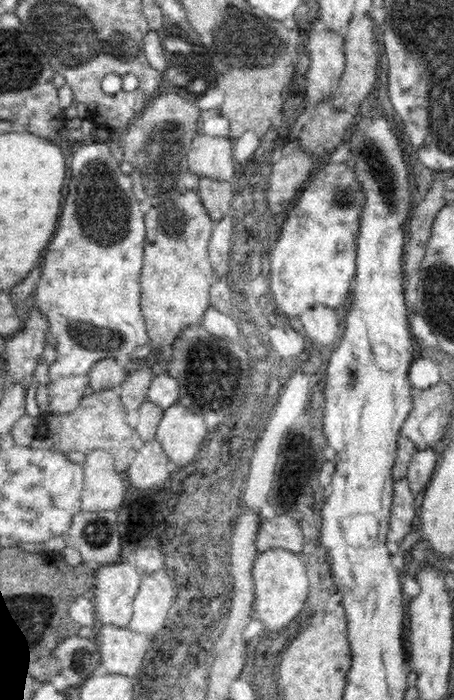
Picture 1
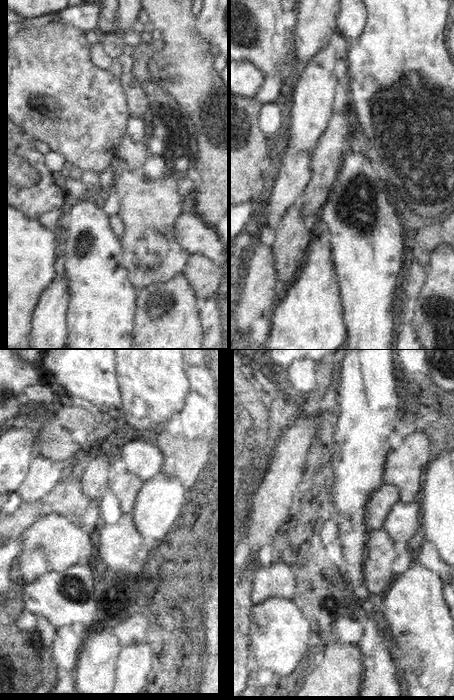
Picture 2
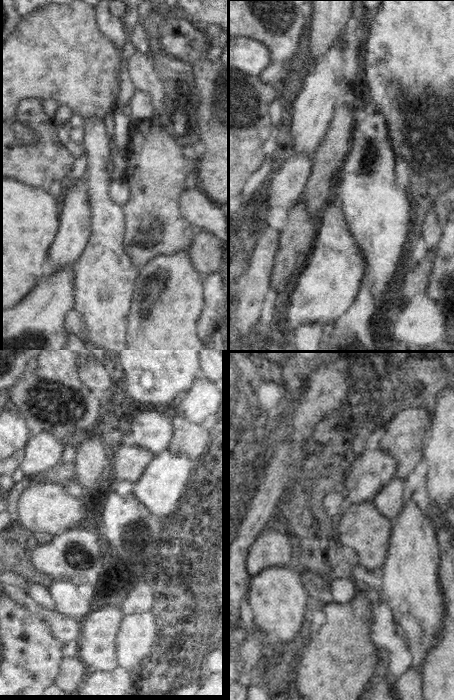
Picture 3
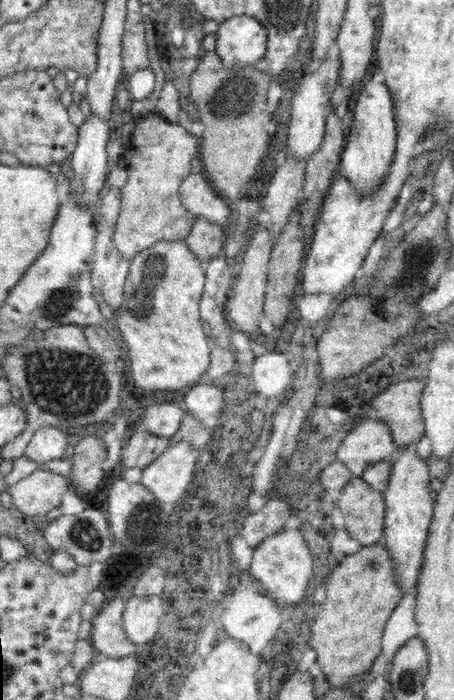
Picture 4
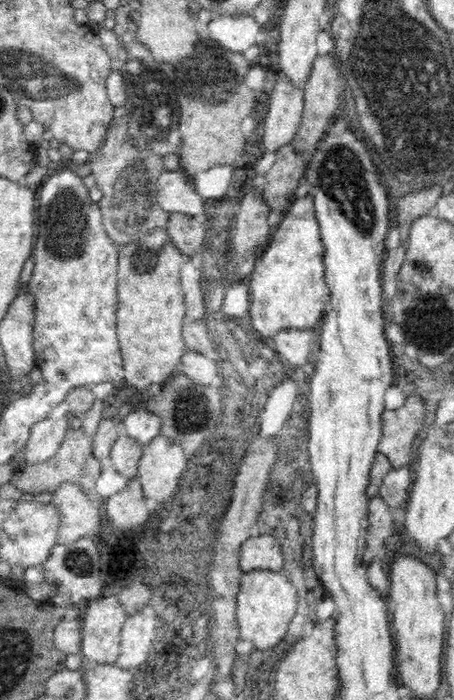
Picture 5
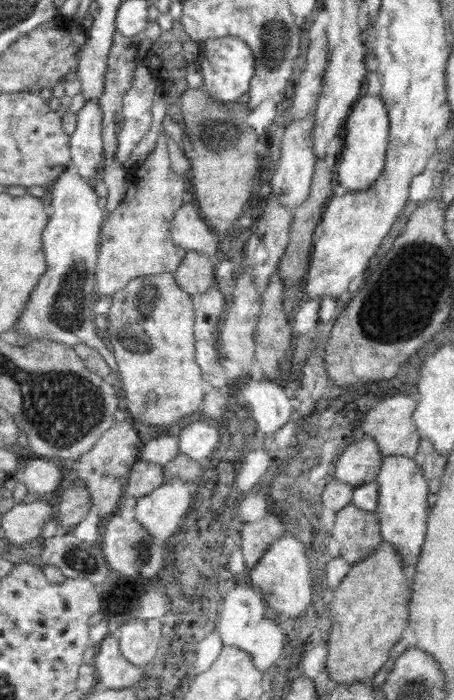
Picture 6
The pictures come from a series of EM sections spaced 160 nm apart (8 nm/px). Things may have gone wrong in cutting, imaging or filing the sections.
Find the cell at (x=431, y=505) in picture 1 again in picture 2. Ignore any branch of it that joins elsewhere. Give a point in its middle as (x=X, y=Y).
(x=449, y=502)

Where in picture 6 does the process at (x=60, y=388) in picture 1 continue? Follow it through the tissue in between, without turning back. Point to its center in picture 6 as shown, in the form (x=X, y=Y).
(x=41, y=477)

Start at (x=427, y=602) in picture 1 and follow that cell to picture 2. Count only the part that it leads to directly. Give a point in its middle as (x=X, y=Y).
(x=420, y=619)

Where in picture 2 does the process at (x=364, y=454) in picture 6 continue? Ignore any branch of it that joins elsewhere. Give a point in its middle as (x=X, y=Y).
(x=378, y=504)

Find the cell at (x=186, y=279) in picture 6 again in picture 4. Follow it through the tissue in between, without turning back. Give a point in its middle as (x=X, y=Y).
(x=205, y=240)

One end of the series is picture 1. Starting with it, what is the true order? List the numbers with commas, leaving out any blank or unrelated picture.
1, 5, 2, 3, 4, 6

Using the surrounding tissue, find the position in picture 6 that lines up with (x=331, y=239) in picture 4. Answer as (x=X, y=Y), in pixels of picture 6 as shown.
(x=326, y=261)

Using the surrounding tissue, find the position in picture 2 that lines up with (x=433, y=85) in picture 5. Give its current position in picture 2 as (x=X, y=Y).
(x=451, y=124)

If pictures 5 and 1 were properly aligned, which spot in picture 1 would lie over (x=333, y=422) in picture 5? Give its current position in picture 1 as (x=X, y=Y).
(x=356, y=399)

